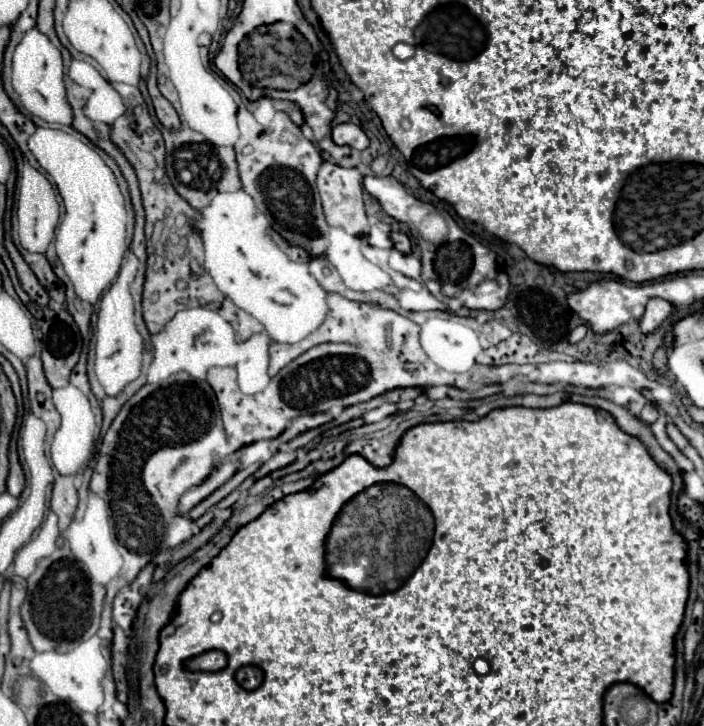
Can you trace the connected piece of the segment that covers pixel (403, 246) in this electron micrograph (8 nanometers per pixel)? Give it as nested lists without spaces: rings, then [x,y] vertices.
[[[392,232],[390,238],[392,238],[396,250],[400,250],[402,254],[410,254],[410,238],[404,232]]]

